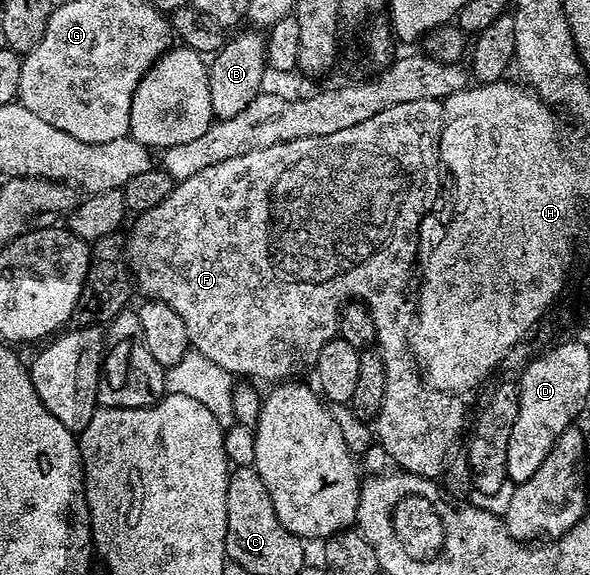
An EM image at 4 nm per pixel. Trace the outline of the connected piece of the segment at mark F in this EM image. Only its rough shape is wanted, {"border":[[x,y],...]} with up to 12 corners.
{"border":[[444,102],[173,184],[141,298],[227,373],[313,368],[361,302],[375,440],[436,479],[465,432],[410,338]]}

